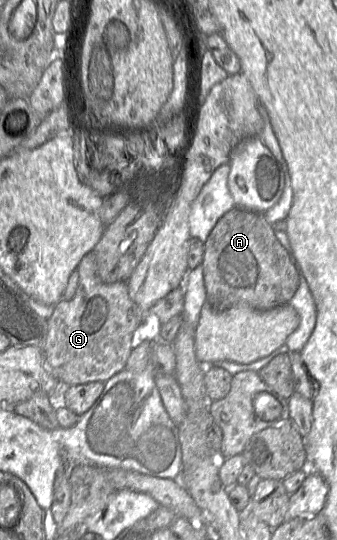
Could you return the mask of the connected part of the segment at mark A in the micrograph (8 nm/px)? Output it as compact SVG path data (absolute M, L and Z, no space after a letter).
M234 207L223 214L204 242L202 260L206 301L215 310L249 306L255 310L284 304L295 294L299 275L263 213Z

